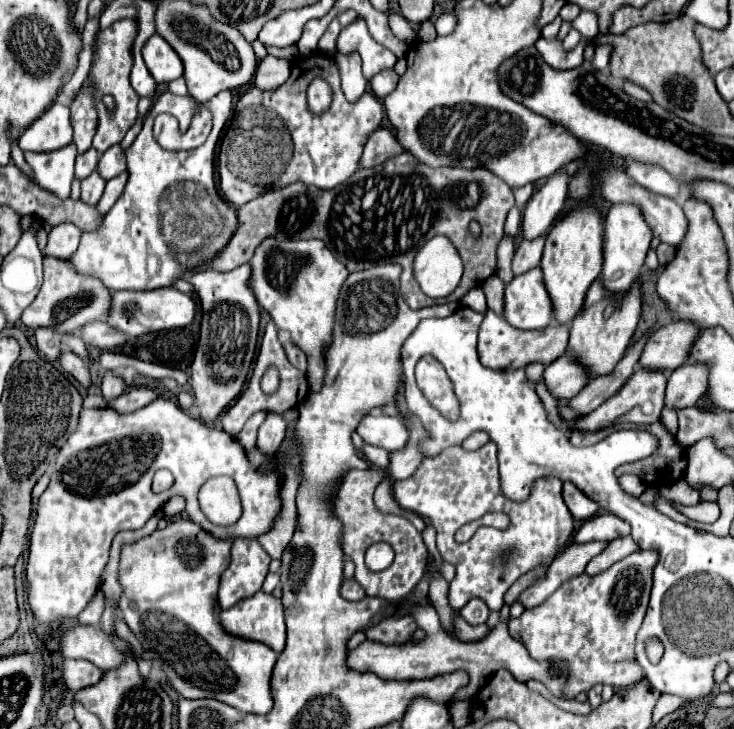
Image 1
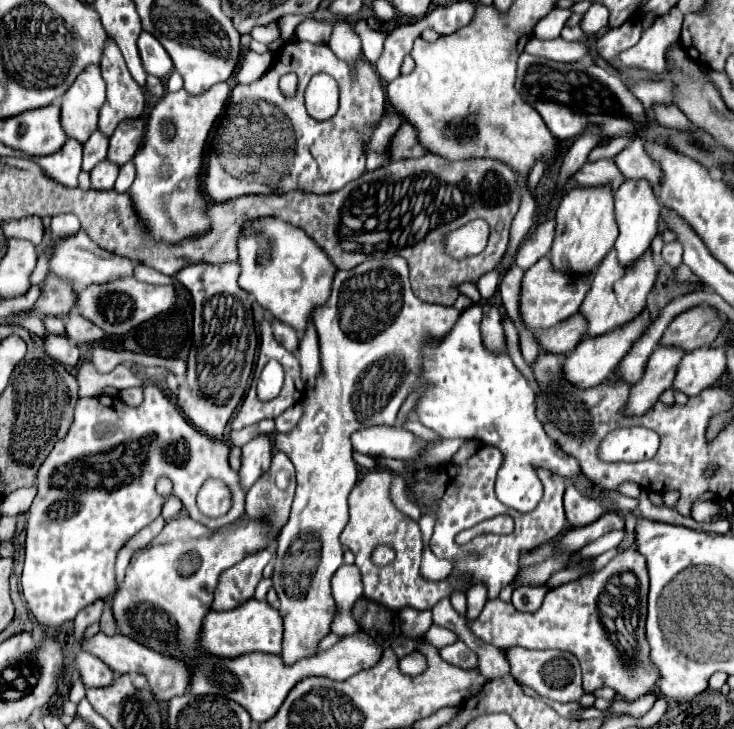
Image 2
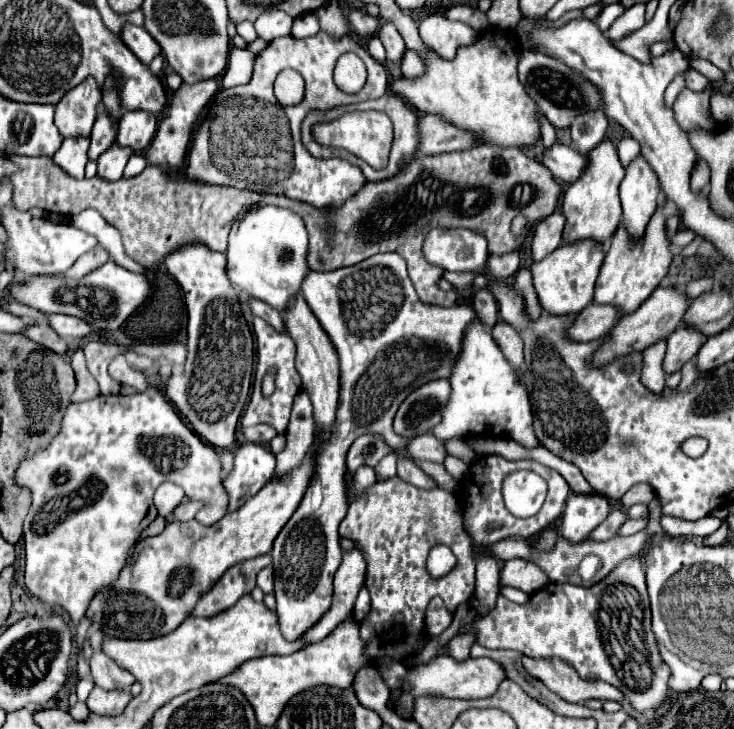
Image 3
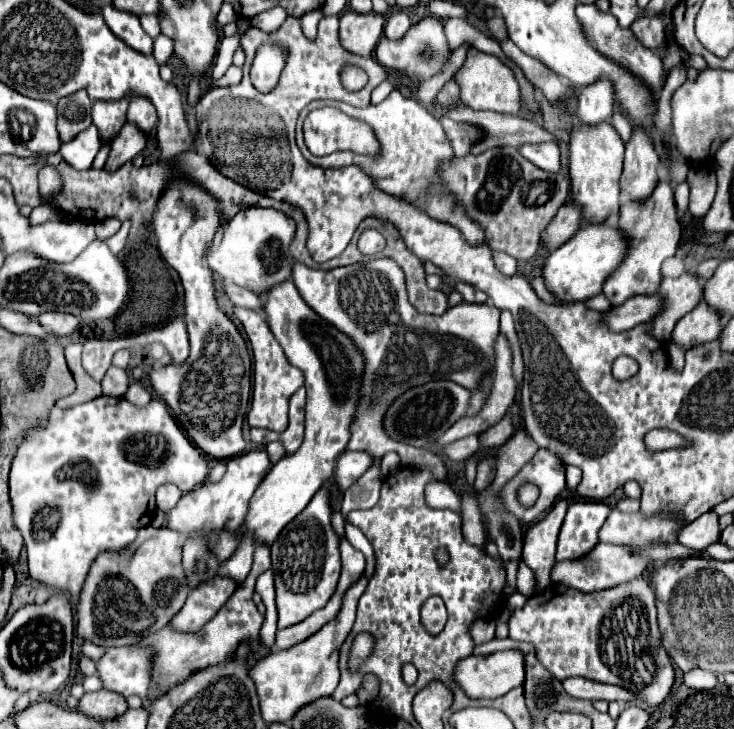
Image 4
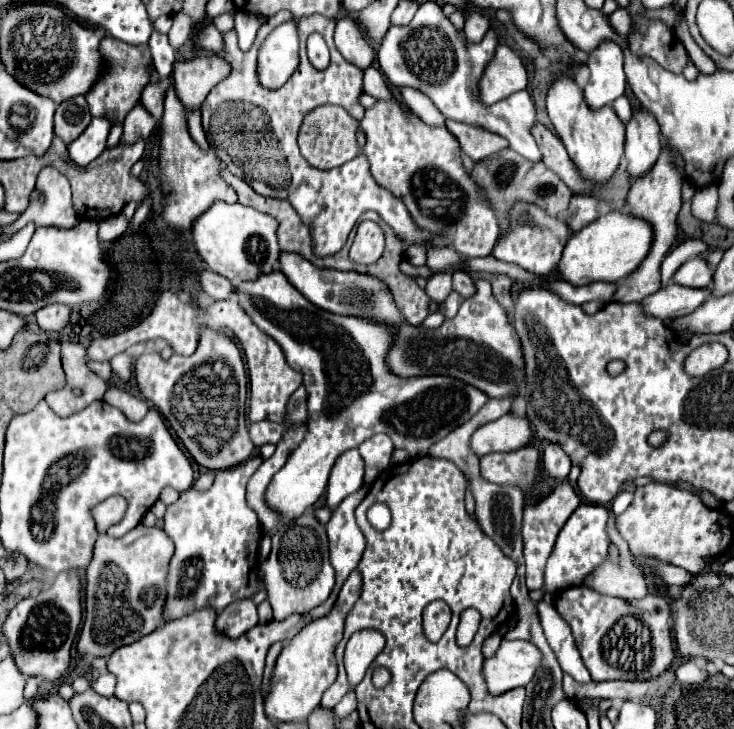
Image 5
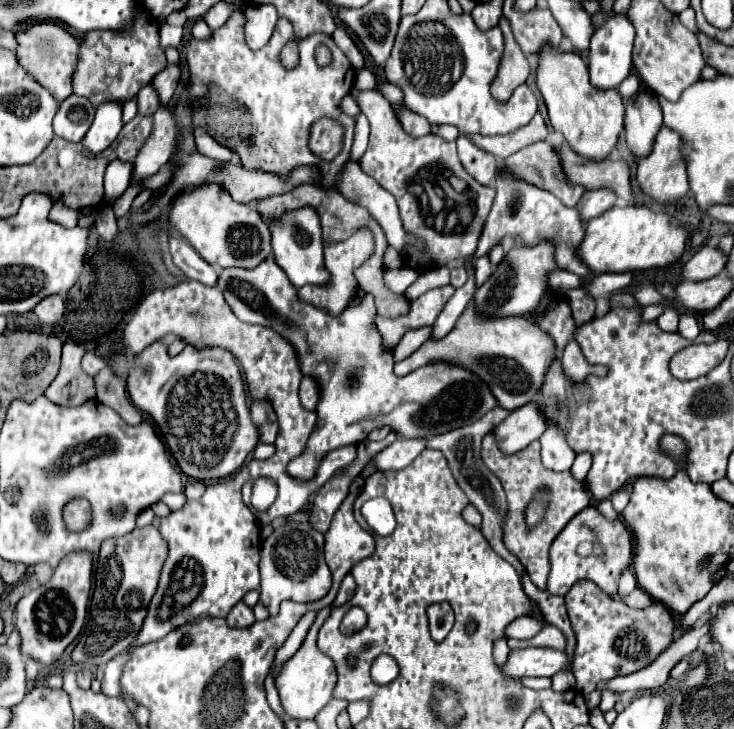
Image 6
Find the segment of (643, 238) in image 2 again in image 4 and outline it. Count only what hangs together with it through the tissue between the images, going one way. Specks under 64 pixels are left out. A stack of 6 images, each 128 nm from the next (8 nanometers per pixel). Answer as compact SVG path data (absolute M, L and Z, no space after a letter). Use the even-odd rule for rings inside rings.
M634 128L630 142L626 144L626 158L624 158L624 172L620 178L620 188L628 194L634 202L644 202L656 184L658 184L658 166L660 156L654 150L654 142L650 140L648 132L642 128Z

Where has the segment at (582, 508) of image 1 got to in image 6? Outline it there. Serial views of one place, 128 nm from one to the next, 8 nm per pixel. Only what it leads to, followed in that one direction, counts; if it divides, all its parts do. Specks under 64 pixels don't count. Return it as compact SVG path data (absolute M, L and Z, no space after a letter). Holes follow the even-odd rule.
M588 506L584 508L584 512L578 512L574 518L572 518L572 524L568 524L568 528L564 528L564 532L560 532L560 536L552 542L552 548L550 548L550 574L548 574L548 590L550 594L558 594L558 596L564 596L574 582L578 580L592 580L594 584L598 584L606 594L616 594L618 588L616 588L616 582L618 582L618 576L622 574L624 568L628 568L632 562L632 536L628 532L628 528L616 520L616 522L608 522L600 512L598 508L594 506ZM584 528L588 528L592 532L592 554L590 556L580 556L576 552L576 548L582 544L582 542L588 542L588 536L584 536Z

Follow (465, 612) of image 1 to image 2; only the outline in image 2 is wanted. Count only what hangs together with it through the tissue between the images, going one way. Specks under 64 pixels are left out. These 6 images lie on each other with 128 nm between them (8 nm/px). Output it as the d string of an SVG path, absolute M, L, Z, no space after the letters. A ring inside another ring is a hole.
M474 584L468 592L466 592L466 618L468 620L476 620L476 616L480 616L484 604L486 604L486 586L484 584Z

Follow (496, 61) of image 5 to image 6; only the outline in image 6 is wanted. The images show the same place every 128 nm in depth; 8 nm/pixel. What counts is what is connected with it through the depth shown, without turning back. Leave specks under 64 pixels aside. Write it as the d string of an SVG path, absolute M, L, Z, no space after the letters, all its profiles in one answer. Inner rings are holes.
M500 18L498 26L504 32L504 56L502 56L500 68L496 72L496 80L492 82L490 90L498 102L506 102L512 96L514 88L526 82L526 78L530 74L530 64L528 64L524 52L520 50L520 46L516 44L510 24L504 22L504 18Z

